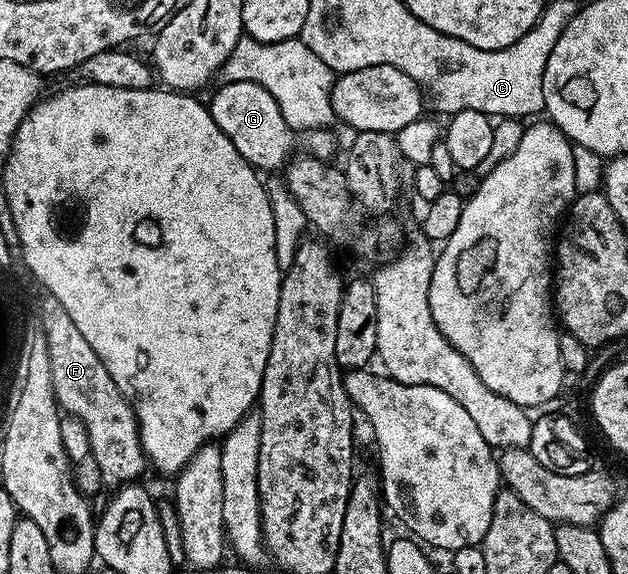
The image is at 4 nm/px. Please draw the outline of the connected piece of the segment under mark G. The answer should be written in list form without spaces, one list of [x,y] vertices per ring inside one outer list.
[[[234,81],[234,82],[227,82],[223,83],[221,85],[222,88],[218,89],[216,88],[213,93],[213,99],[208,105],[210,109],[210,113],[212,114],[213,121],[216,122],[218,126],[220,126],[220,130],[224,132],[224,134],[227,134],[229,141],[232,142],[234,146],[236,146],[236,150],[240,151],[240,154],[242,157],[245,158],[246,161],[249,162],[250,165],[252,165],[256,170],[264,172],[264,170],[272,170],[268,172],[274,172],[277,170],[274,170],[276,168],[281,169],[288,161],[289,158],[293,155],[293,152],[295,151],[294,148],[294,138],[296,138],[296,132],[291,129],[288,124],[286,124],[284,120],[284,116],[282,116],[282,112],[280,112],[280,108],[278,106],[278,102],[274,100],[274,96],[266,90],[266,88],[262,87],[260,84],[256,84],[254,82],[248,82],[248,81]]]

